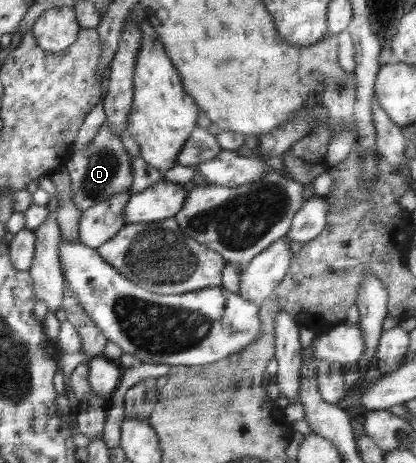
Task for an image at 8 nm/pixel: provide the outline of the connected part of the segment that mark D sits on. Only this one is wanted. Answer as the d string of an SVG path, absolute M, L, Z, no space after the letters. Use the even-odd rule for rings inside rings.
M106 120L90 145L85 150L74 152L73 157L66 163L71 180L72 200L80 212L94 207L98 202L124 189L133 191L130 154L123 146L122 139L113 136L111 130Z

